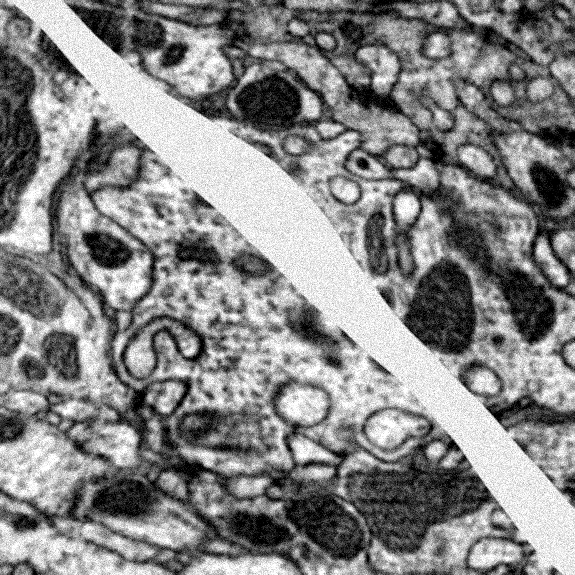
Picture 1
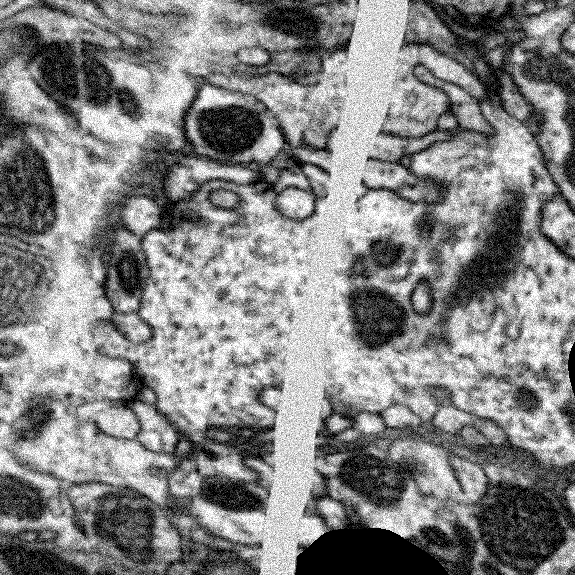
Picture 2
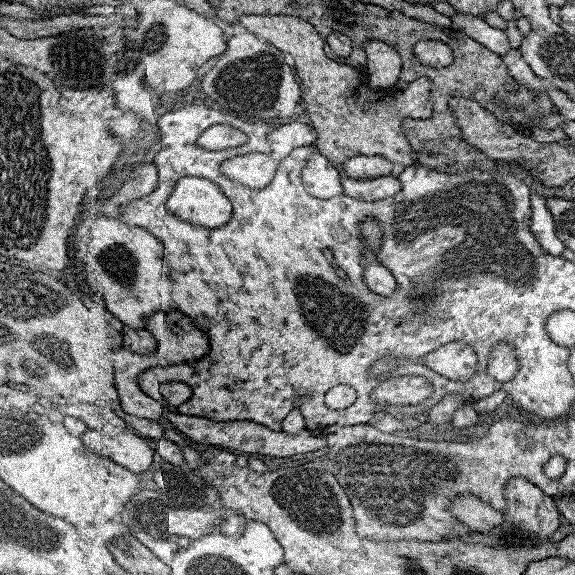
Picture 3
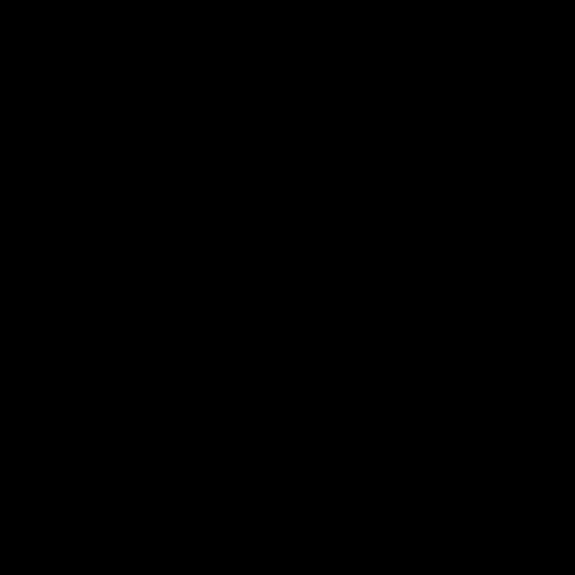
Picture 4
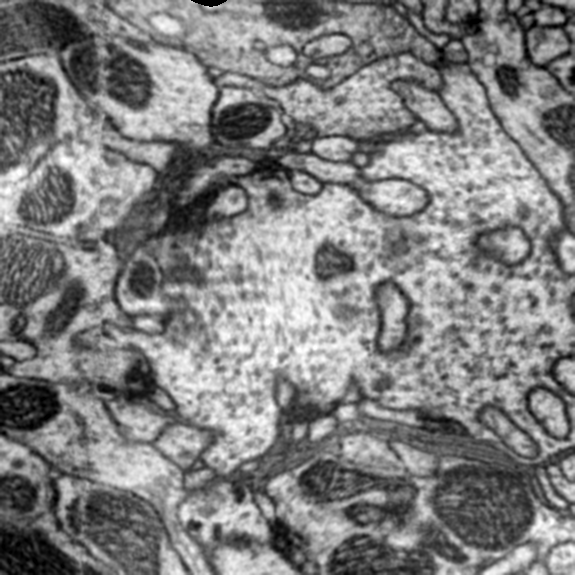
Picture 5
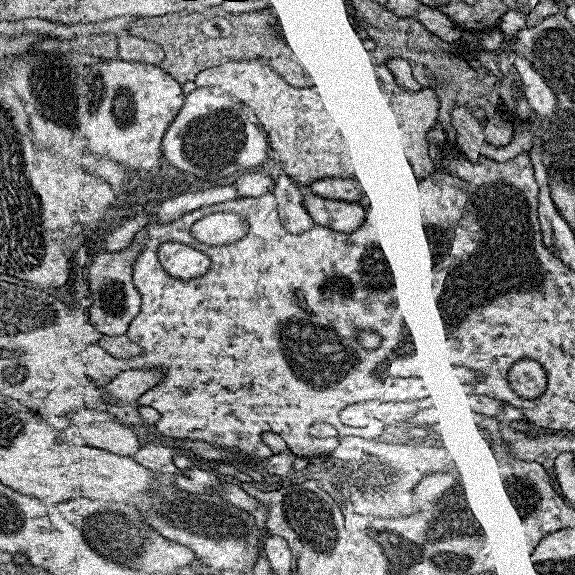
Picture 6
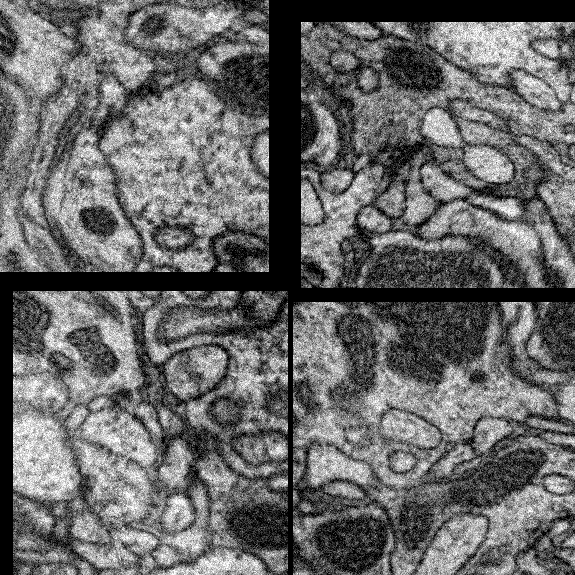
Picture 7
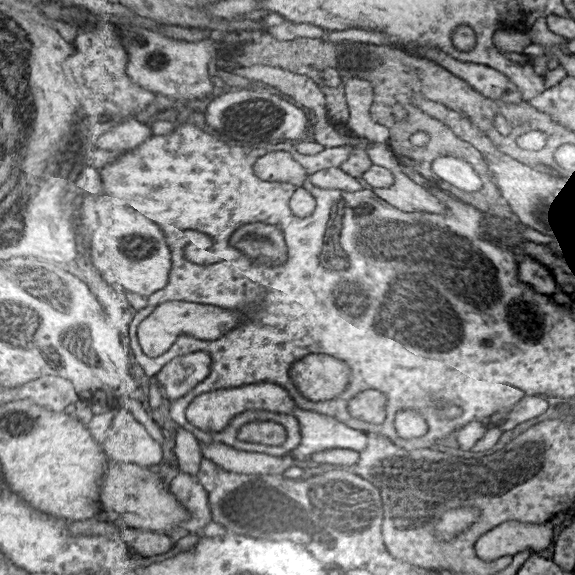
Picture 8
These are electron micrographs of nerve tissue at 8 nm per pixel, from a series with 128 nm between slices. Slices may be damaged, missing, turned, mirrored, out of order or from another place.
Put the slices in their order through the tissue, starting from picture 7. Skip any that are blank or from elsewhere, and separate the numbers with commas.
7, 8, 1, 3, 6, 2, 5

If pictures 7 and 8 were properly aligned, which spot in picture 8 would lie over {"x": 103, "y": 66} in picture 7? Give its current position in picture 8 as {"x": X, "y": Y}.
{"x": 111, "y": 84}

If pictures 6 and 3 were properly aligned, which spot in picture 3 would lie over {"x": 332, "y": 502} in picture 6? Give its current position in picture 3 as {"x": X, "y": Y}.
{"x": 338, "y": 479}

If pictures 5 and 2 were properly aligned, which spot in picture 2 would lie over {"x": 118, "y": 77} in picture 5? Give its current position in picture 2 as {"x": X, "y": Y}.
{"x": 95, "y": 95}

